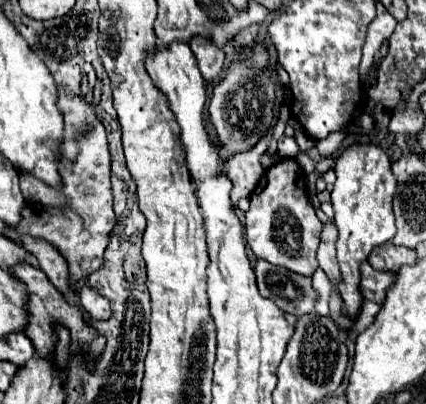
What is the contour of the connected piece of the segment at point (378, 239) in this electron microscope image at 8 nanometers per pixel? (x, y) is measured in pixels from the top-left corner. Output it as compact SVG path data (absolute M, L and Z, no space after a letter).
M375 145L349 147L337 159L335 173L337 181L331 191L331 205L335 209L335 225L339 229L337 261L341 279L337 289L345 305L343 313L347 313L351 319L357 319L359 311L355 311L355 305L363 305L363 295L359 289L359 267L375 247L395 237L395 219L391 209L391 201L395 195L395 175L391 173L389 157Z

